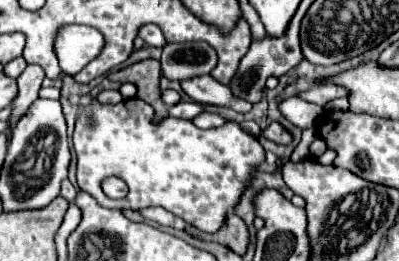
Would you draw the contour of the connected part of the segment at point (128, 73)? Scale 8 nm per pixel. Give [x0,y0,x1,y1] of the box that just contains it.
[108,59,168,119]

